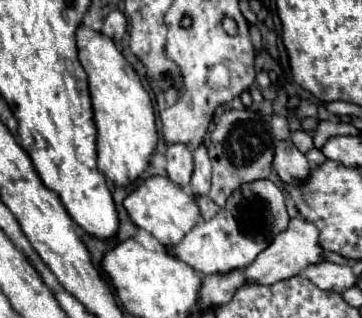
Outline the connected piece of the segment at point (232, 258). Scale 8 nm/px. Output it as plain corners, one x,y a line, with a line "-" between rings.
267,178
253,180
253,184
241,184
241,188
233,190
225,208
221,208
209,222
199,222
175,246
175,254
201,276
229,274
253,264
253,260
273,242
273,236
285,232
289,220
283,190

